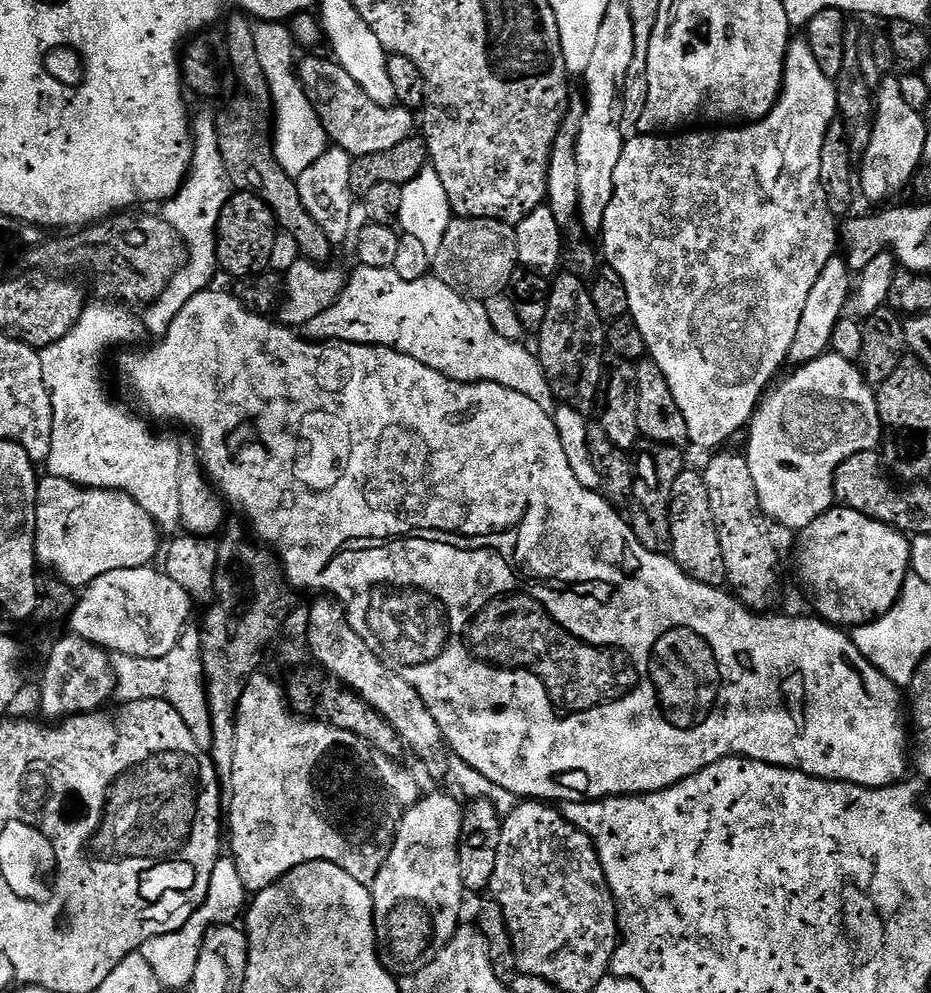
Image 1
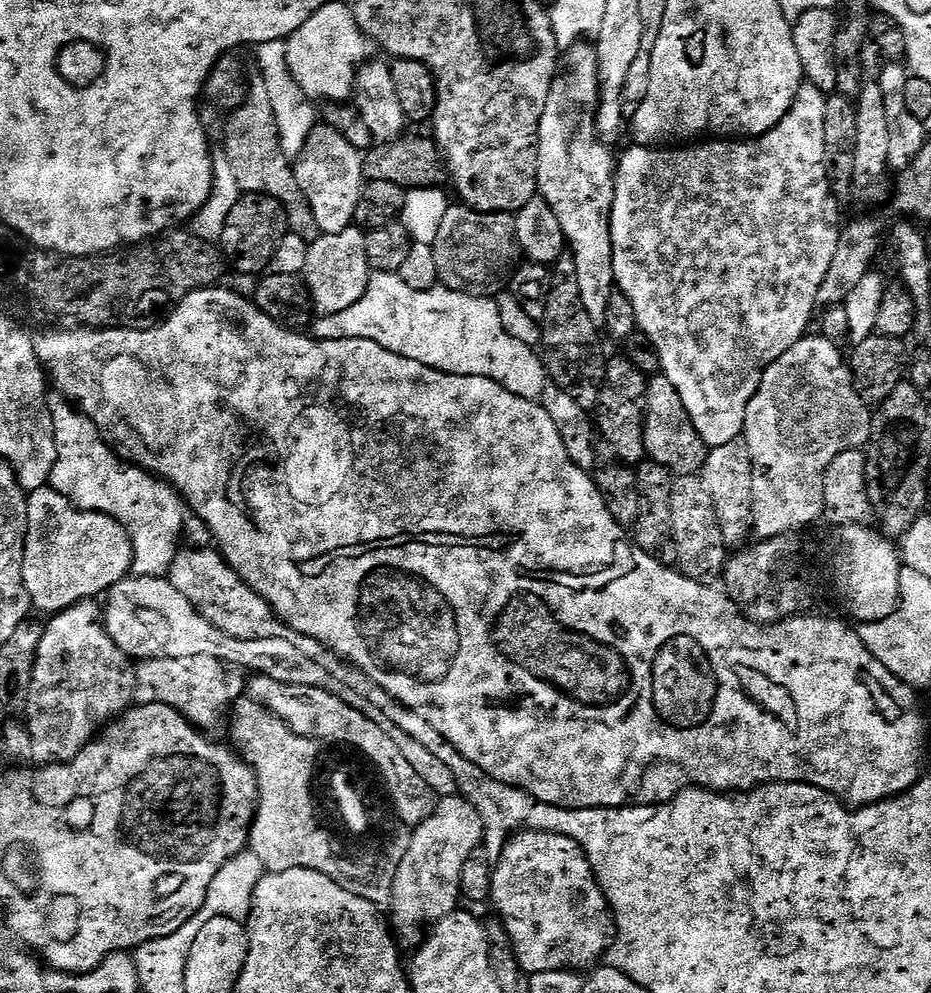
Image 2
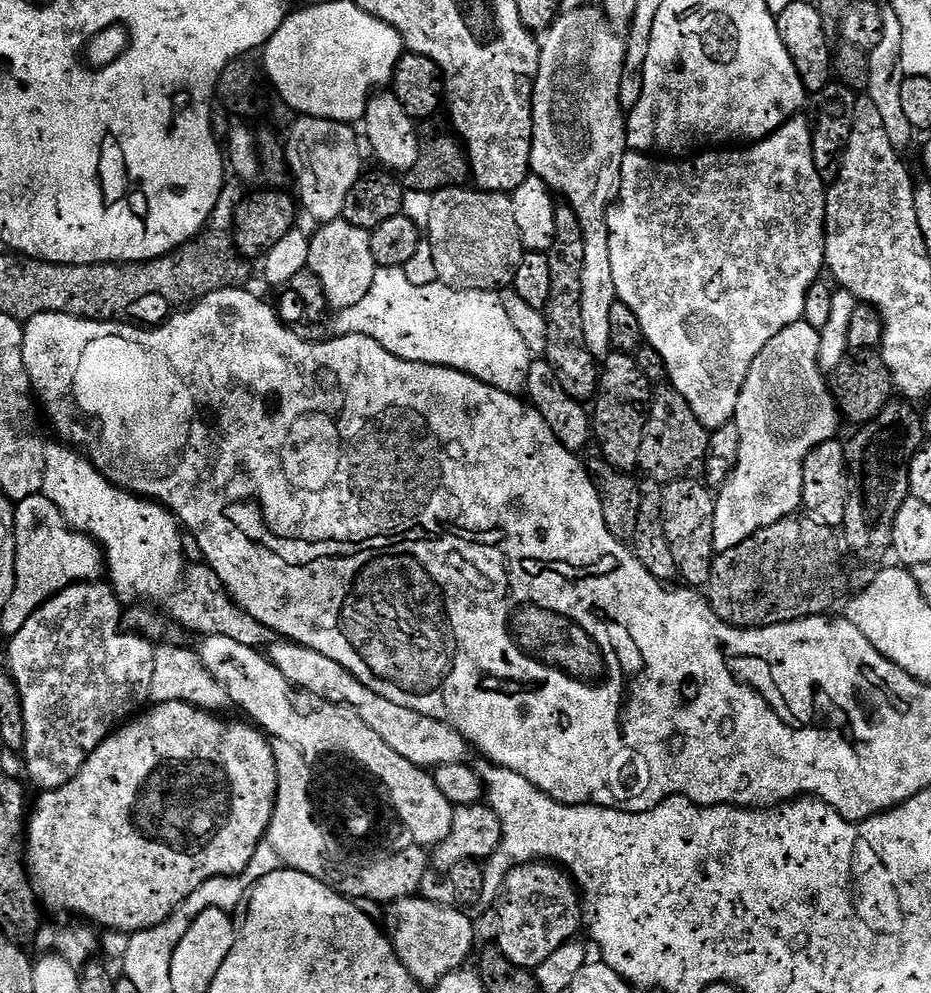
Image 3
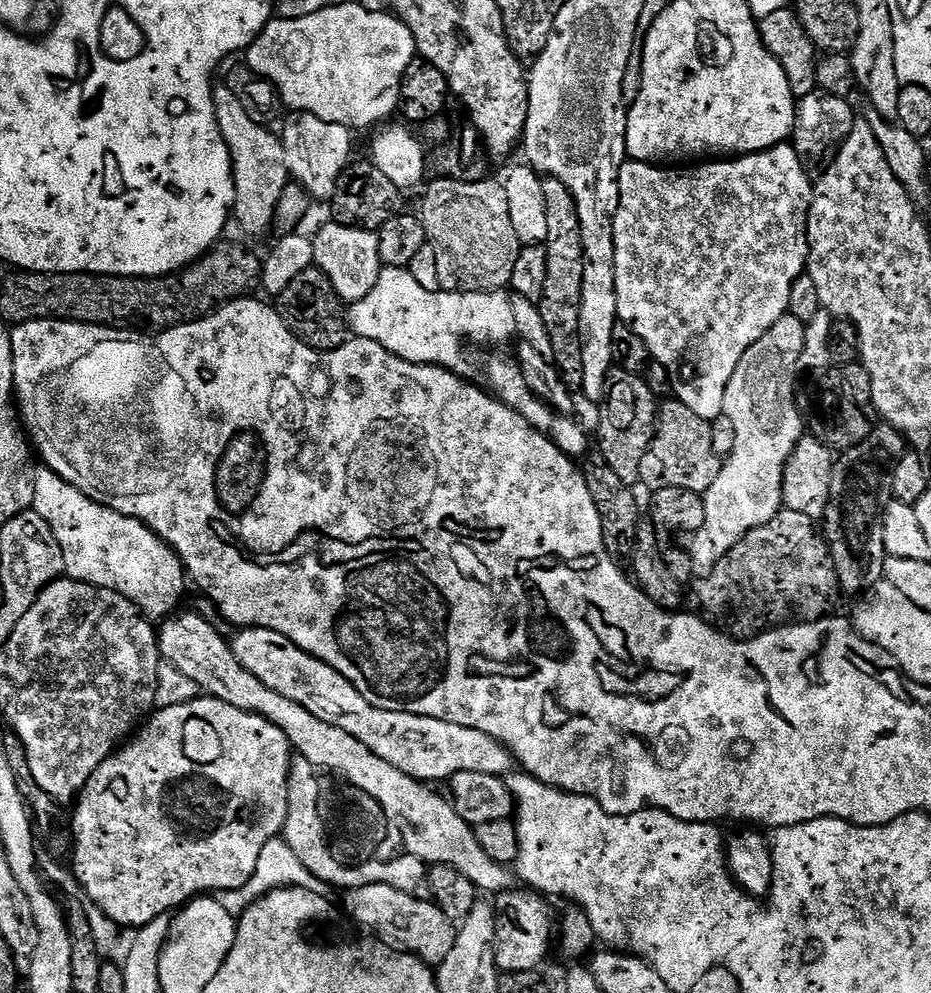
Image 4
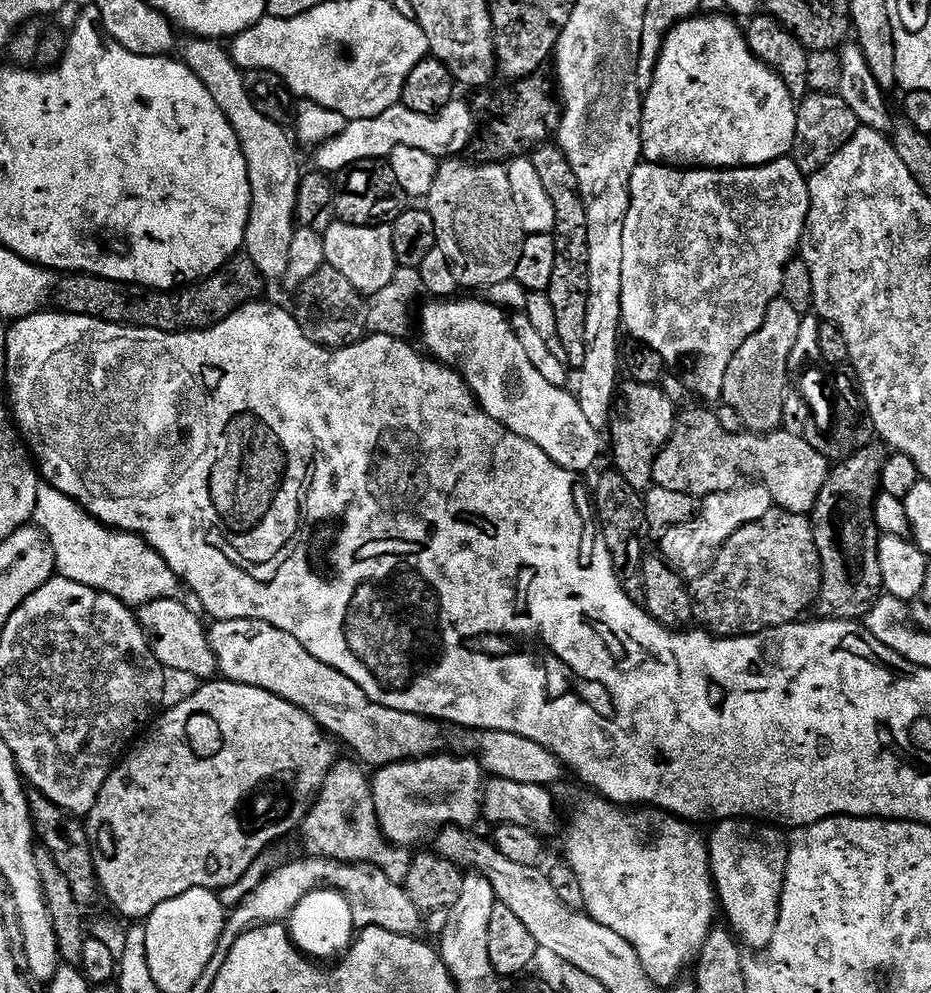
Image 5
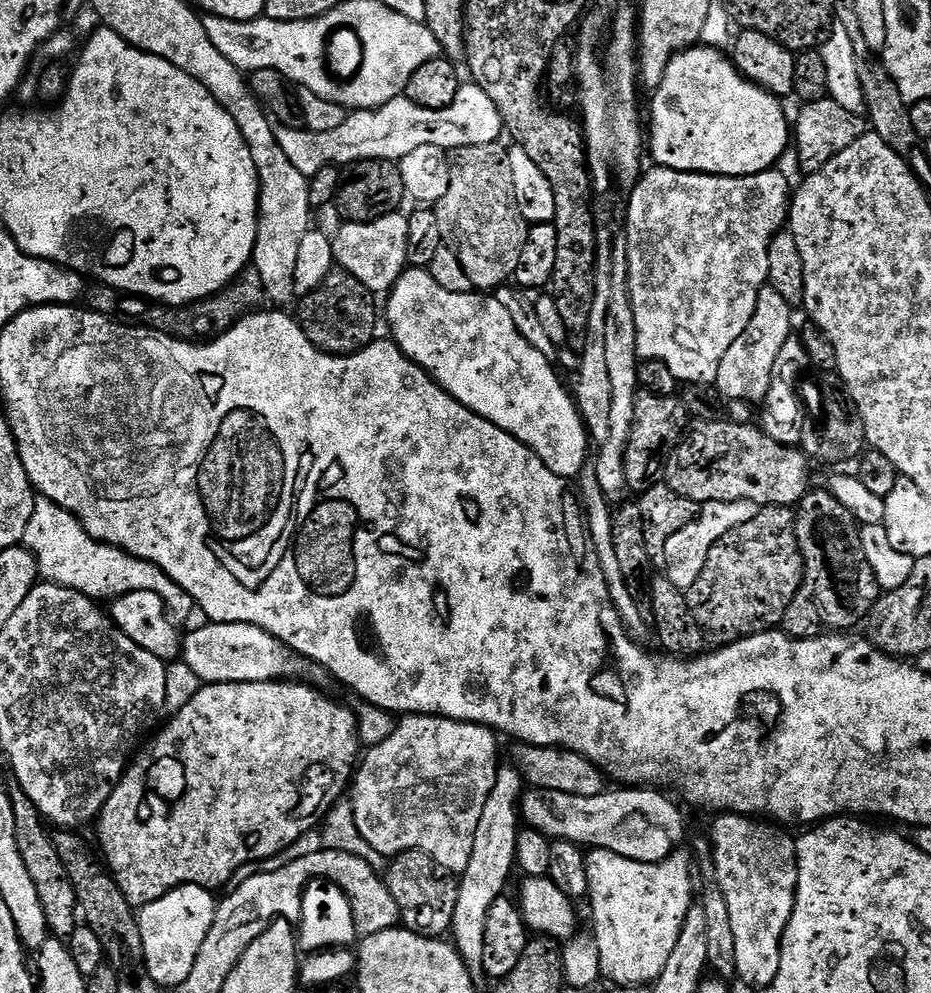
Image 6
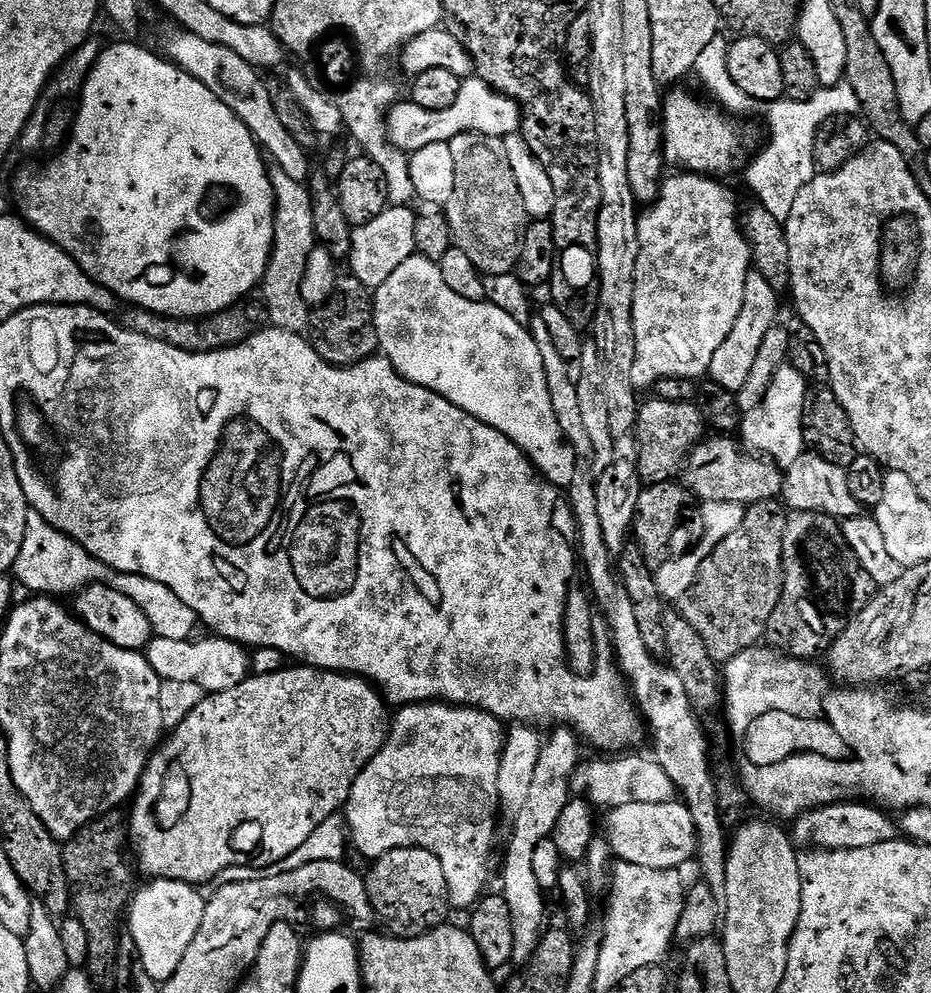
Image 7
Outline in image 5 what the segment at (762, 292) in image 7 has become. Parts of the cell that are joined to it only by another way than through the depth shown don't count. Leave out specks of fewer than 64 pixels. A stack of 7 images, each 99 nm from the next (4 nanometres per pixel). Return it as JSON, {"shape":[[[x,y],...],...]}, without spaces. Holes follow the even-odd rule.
{"shape":[[[776,299],[768,308],[762,326],[750,334],[750,338],[738,346],[738,354],[730,358],[722,400],[742,414],[742,422],[747,431],[767,434],[777,431],[784,423],[784,391],[788,388],[790,377],[788,363],[790,352],[798,339],[801,317],[802,313],[794,310],[788,300]]]}

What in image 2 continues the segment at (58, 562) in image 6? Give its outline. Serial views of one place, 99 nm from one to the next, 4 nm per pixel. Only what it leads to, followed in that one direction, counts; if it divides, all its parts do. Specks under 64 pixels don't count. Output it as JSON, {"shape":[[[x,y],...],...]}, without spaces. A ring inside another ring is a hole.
{"shape":[[[59,394],[49,395],[54,426],[56,461],[50,486],[84,512],[101,512],[114,518],[132,539],[132,572],[137,576],[167,577],[178,551],[186,505],[167,480],[125,462],[107,444],[100,429],[75,404]]]}

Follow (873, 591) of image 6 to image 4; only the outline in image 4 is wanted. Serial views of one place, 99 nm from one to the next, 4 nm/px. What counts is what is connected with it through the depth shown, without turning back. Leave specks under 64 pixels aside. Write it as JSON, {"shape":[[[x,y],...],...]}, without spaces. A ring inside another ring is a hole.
{"shape":[[[880,422],[867,438],[847,449],[841,455],[844,457],[835,461],[832,473],[832,498],[835,503],[831,505],[827,517],[826,539],[845,593],[867,593],[885,579],[884,562],[889,557],[886,513],[894,499],[894,470],[905,451],[904,433],[887,422]]]}

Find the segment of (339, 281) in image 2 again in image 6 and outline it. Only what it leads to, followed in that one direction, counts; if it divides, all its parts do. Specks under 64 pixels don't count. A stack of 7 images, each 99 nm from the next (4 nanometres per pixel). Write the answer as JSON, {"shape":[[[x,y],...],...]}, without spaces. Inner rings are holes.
{"shape":[[[400,212],[384,215],[370,223],[347,221],[333,235],[332,249],[336,264],[345,272],[358,278],[373,294],[386,294],[406,270],[406,236],[409,234],[408,216]]]}

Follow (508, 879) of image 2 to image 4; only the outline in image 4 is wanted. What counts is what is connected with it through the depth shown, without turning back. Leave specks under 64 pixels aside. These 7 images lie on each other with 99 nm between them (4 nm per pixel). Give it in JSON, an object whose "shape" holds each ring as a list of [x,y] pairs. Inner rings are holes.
{"shape":[[[535,890],[516,891],[501,892],[494,900],[499,916],[496,926],[496,967],[501,973],[539,969],[540,963],[548,956],[548,947],[554,944],[554,920],[552,924],[549,901]]]}

